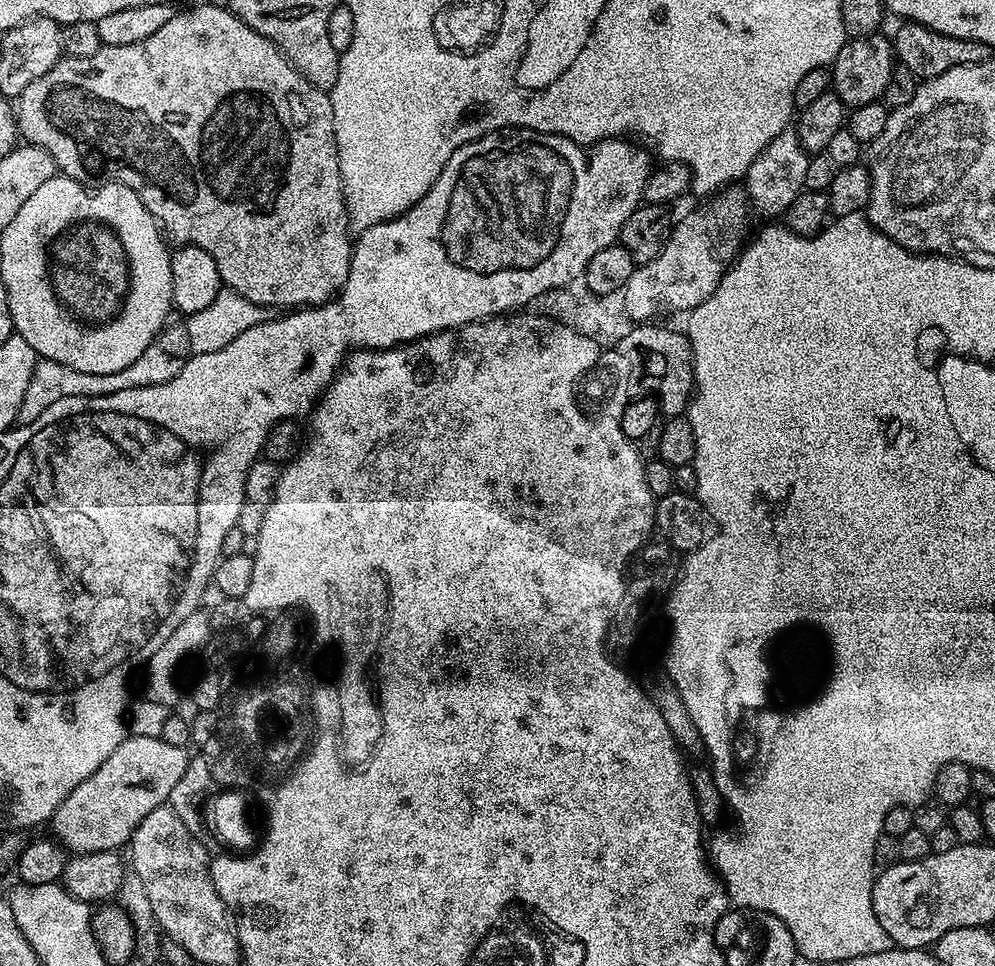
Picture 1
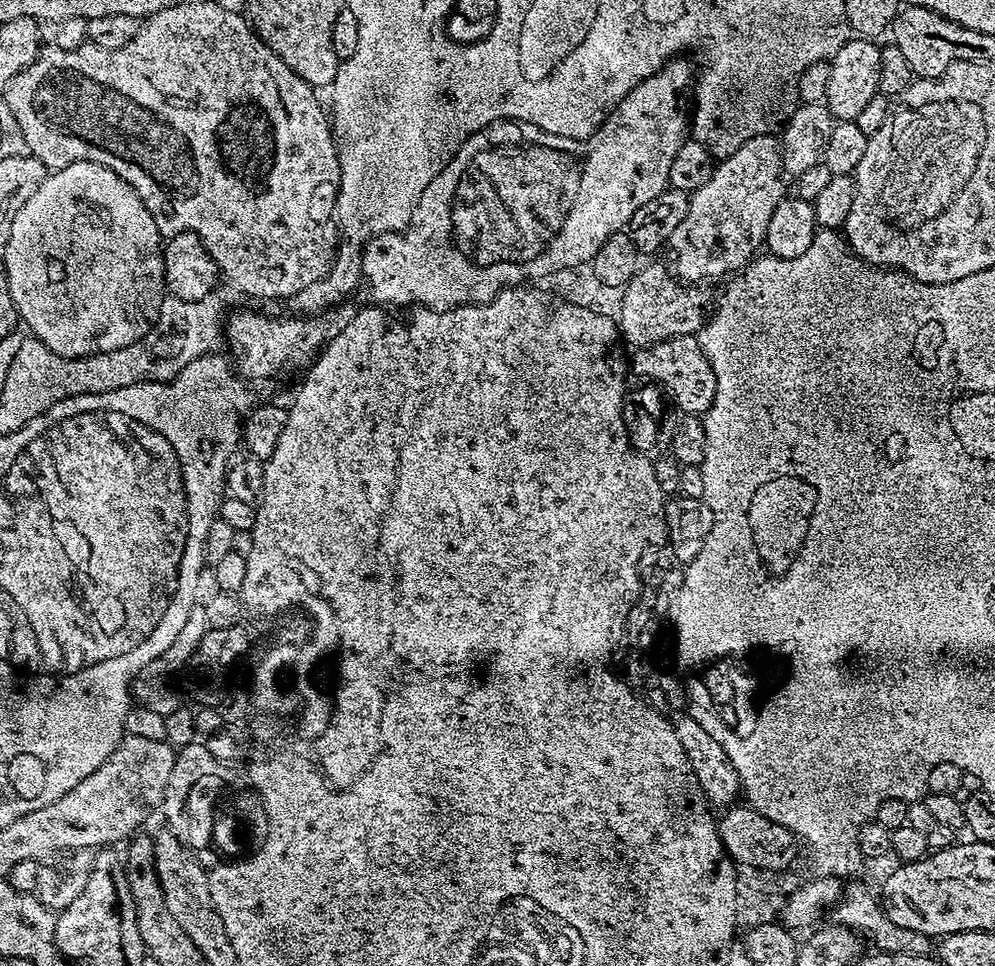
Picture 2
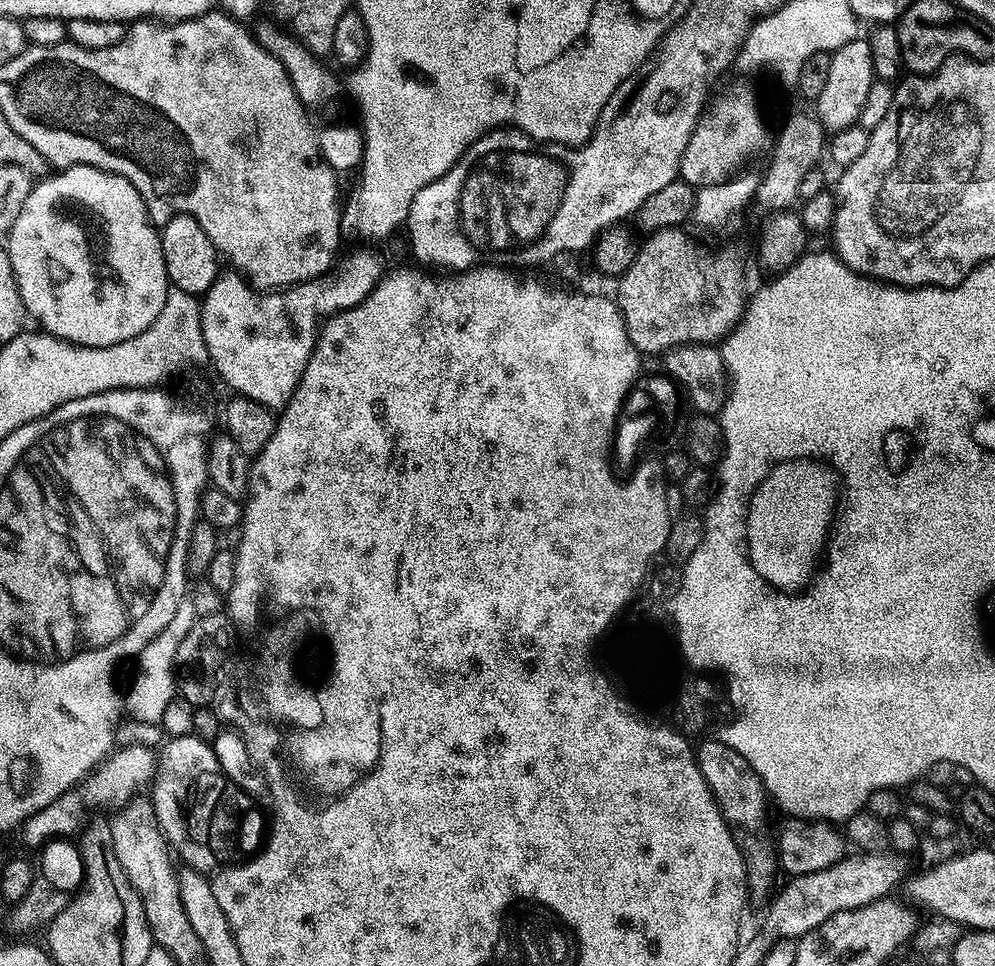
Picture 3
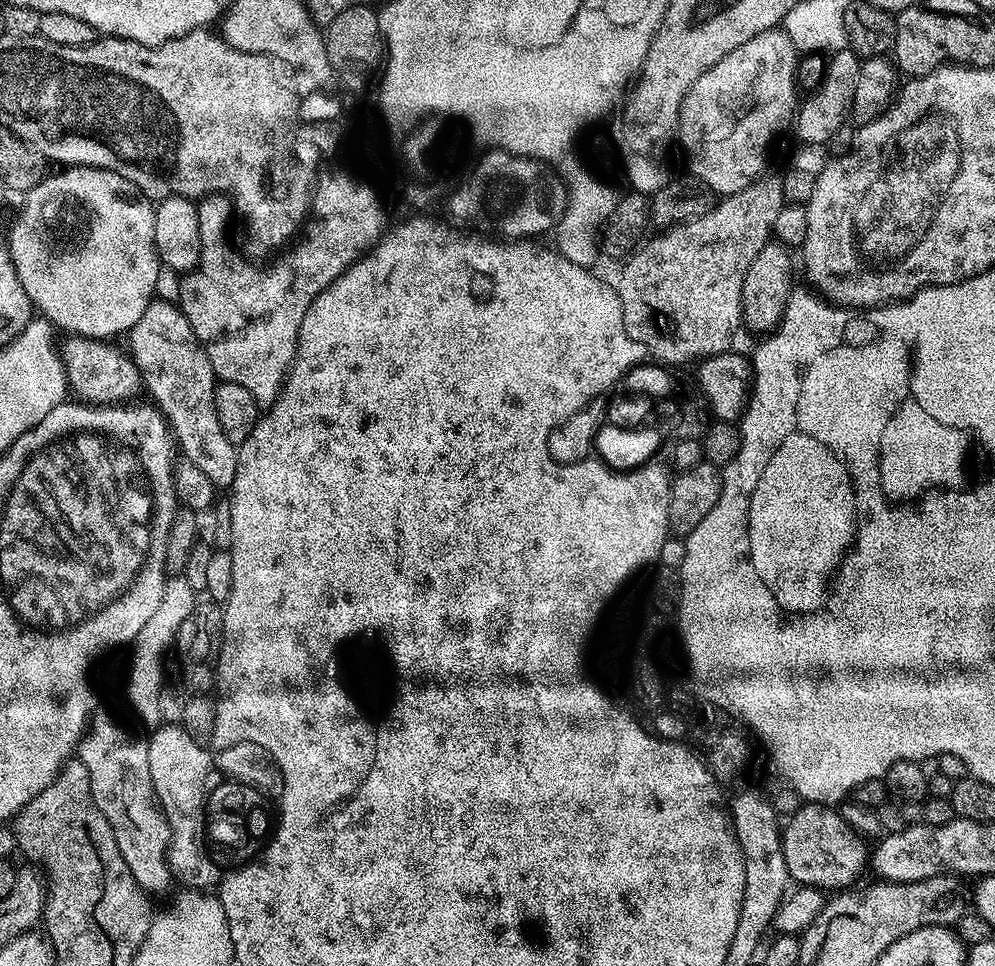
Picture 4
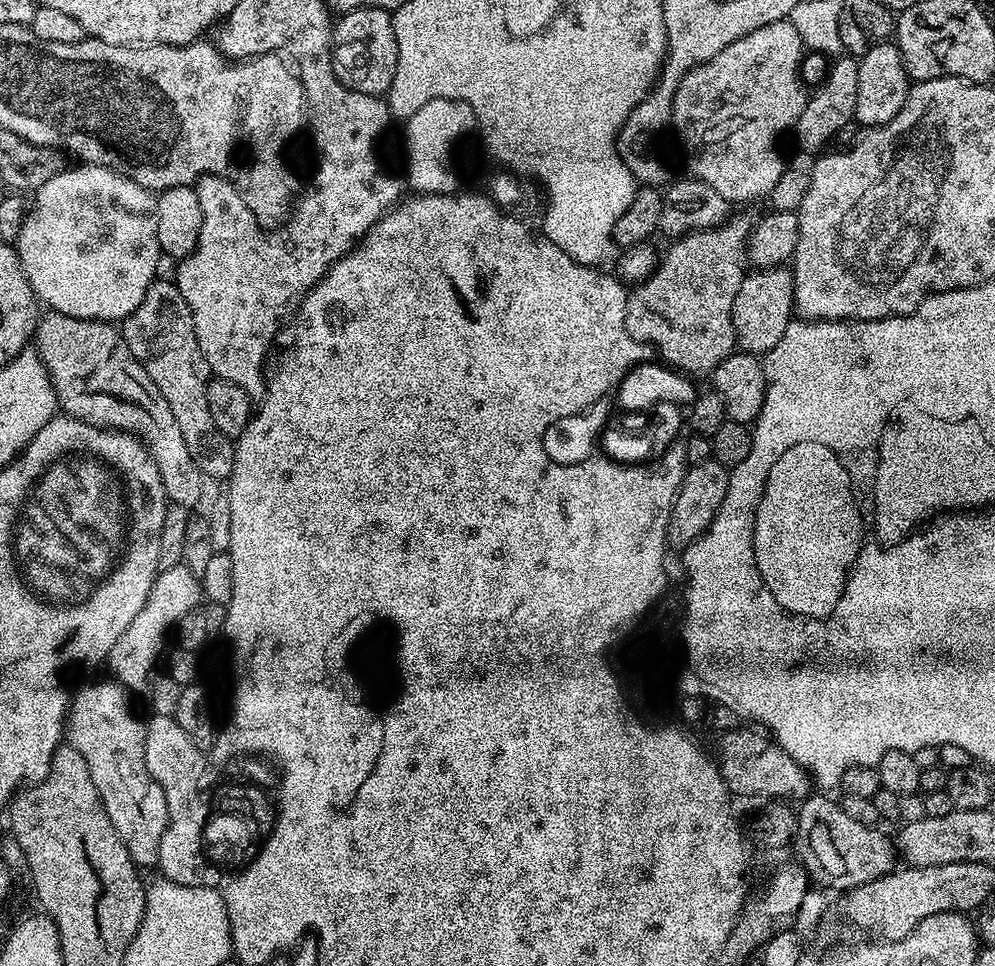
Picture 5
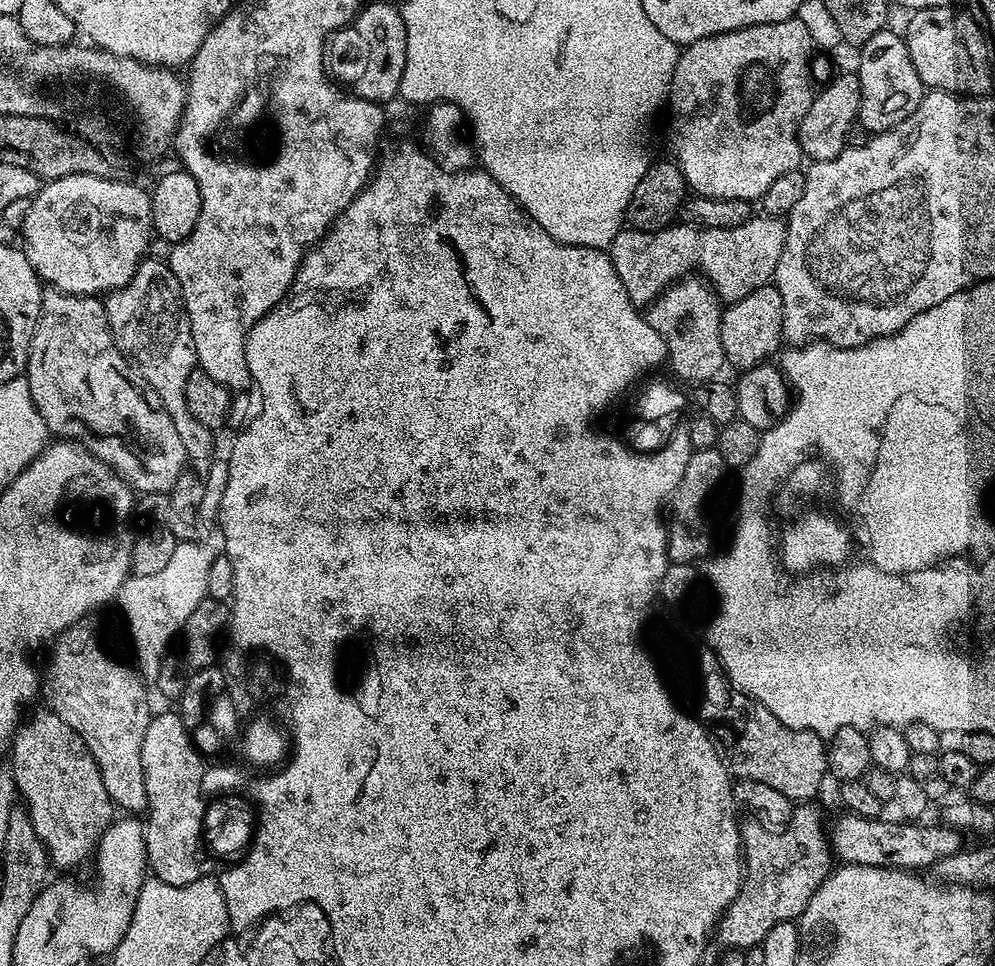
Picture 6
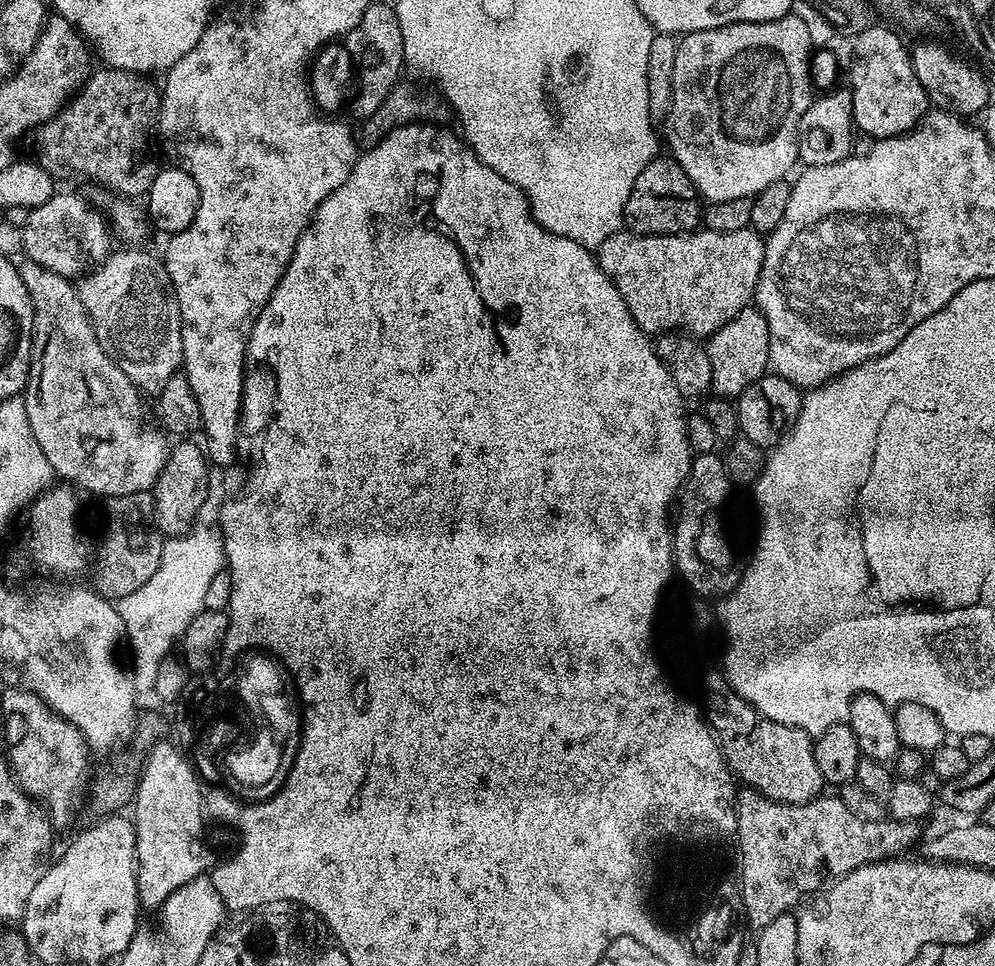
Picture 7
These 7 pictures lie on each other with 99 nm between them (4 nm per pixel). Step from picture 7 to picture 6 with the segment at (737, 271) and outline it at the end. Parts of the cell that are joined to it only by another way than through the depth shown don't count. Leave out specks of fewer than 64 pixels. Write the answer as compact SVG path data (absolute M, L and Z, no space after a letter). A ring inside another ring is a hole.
M763 214L753 215L742 226L729 228L699 228L696 224L676 222L671 226L659 228L657 232L640 232L637 228L625 227L608 245L606 251L612 259L618 278L622 278L622 286L637 306L647 306L660 297L673 284L691 277L692 272L701 272L703 279L710 285L713 293L721 301L731 302L746 298L763 284L775 277L778 258L782 258L782 246L786 240L786 224L783 219Z

